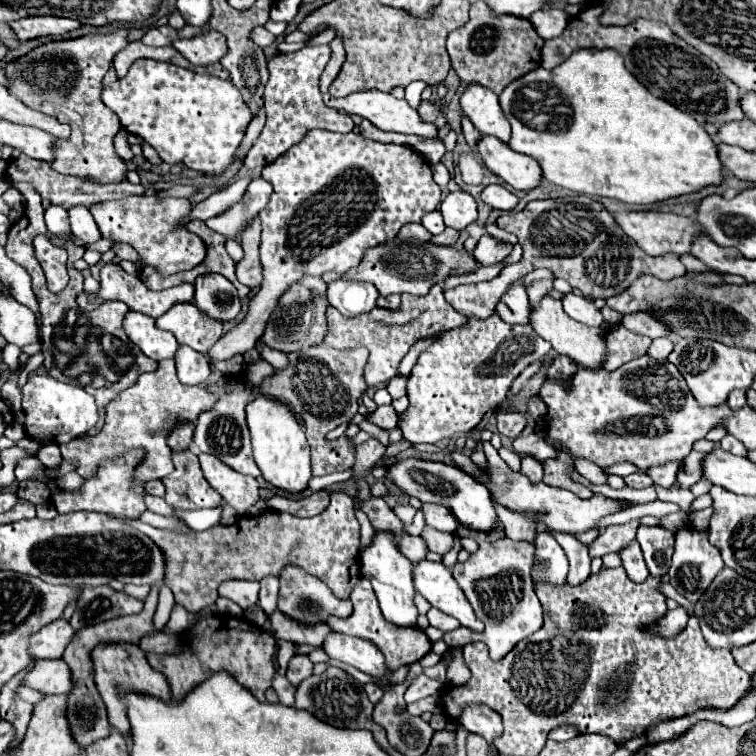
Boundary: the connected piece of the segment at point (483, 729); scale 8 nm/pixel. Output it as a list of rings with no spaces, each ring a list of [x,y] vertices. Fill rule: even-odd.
[[[468,706],[468,710],[462,714],[460,724],[464,724],[468,732],[480,734],[488,744],[494,744],[494,740],[500,738],[504,730],[500,714],[488,706]]]

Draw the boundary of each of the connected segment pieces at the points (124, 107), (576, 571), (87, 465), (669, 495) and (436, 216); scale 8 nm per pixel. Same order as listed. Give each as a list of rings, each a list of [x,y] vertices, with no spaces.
[[[150,58],[136,60],[130,66],[126,78],[114,80],[112,84],[104,86],[102,100],[116,112],[116,116],[122,122],[122,128],[128,130],[130,134],[140,136],[146,144],[150,144],[164,162],[184,164],[204,174],[220,174],[232,164],[234,152],[242,142],[244,132],[252,120],[248,106],[244,106],[240,92],[232,86],[230,80],[220,80],[208,74],[196,74],[186,68]]]
[[[552,532],[552,534],[556,534],[556,540],[560,542],[560,546],[564,548],[564,552],[570,560],[568,584],[576,586],[576,584],[584,582],[590,576],[590,562],[592,562],[590,548],[570,534],[560,534],[560,532]]]
[[[162,360],[158,364],[156,372],[140,374],[138,382],[124,390],[116,402],[108,404],[106,408],[106,420],[102,430],[88,440],[72,440],[66,444],[60,444],[62,458],[76,460],[78,462],[78,474],[88,478],[94,476],[100,462],[106,460],[106,456],[118,458],[130,450],[144,450],[144,458],[134,468],[134,482],[148,482],[152,478],[164,478],[174,470],[172,464],[172,450],[166,444],[166,430],[174,426],[176,420],[188,420],[196,422],[200,410],[208,410],[216,402],[216,396],[210,394],[202,386],[184,386],[176,376],[174,360]]]
[[[654,486],[656,494],[660,500],[664,502],[674,502],[678,504],[684,512],[690,512],[690,502],[694,500],[690,490],[682,490],[682,488],[662,488],[662,486]]]
[[[432,210],[432,212],[428,212],[428,214],[422,218],[422,226],[424,226],[426,230],[430,230],[432,234],[440,234],[440,232],[446,228],[440,210]]]

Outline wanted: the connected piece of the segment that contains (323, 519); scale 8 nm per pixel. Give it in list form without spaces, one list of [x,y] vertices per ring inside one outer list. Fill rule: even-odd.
[[[332,492],[328,508],[312,518],[298,518],[288,512],[276,512],[276,510],[266,510],[258,516],[250,516],[248,520],[240,520],[230,526],[216,524],[204,532],[188,530],[188,532],[170,532],[170,530],[158,530],[150,524],[144,524],[140,520],[128,518],[122,522],[134,526],[136,530],[144,532],[148,538],[152,538],[162,550],[164,556],[168,558],[166,566],[166,586],[172,590],[176,604],[182,604],[188,612],[200,612],[208,606],[212,606],[218,598],[218,584],[224,580],[254,580],[260,582],[266,576],[280,576],[282,568],[286,566],[296,566],[302,568],[304,572],[320,578],[332,592],[334,596],[346,600],[350,594],[350,570],[358,562],[358,552],[360,552],[360,524],[354,516],[354,500],[346,492]]]

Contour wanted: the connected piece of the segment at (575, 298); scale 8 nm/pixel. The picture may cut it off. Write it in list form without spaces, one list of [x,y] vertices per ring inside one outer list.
[[[566,294],[566,296],[562,298],[562,304],[564,304],[564,310],[566,310],[572,318],[576,318],[576,320],[580,320],[580,322],[584,322],[584,324],[600,326],[600,324],[604,322],[600,310],[592,304],[592,300],[588,300],[588,298],[584,298],[584,296]]]

